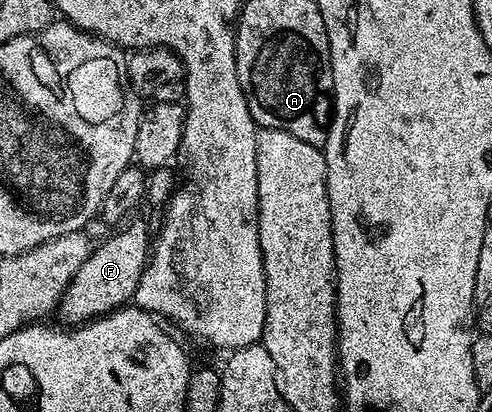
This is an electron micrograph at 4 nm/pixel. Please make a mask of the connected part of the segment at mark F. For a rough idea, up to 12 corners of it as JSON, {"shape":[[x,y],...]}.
{"shape":[[141,222],[94,245],[59,303],[80,324],[132,299],[151,253]]}

